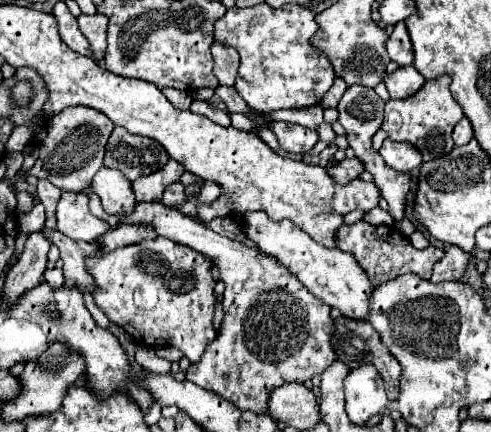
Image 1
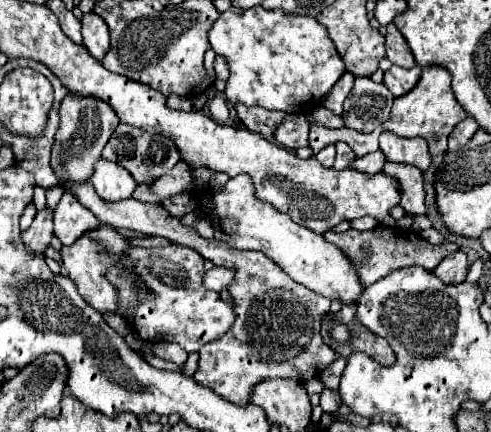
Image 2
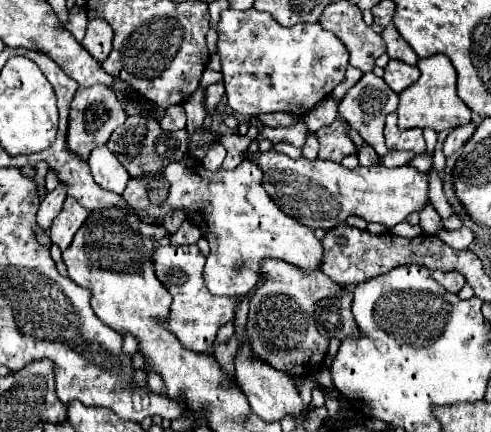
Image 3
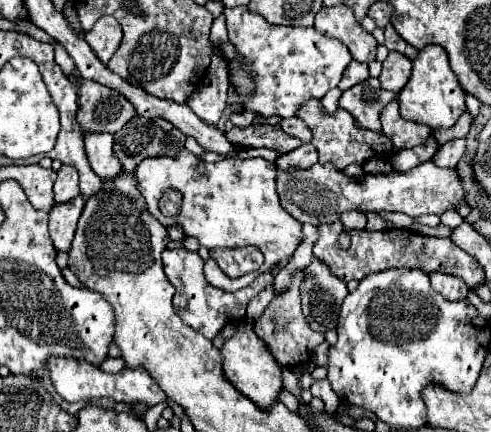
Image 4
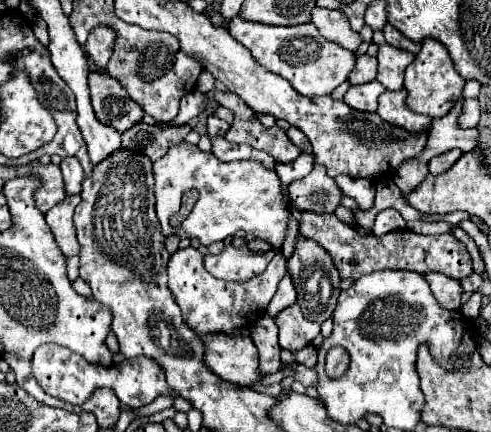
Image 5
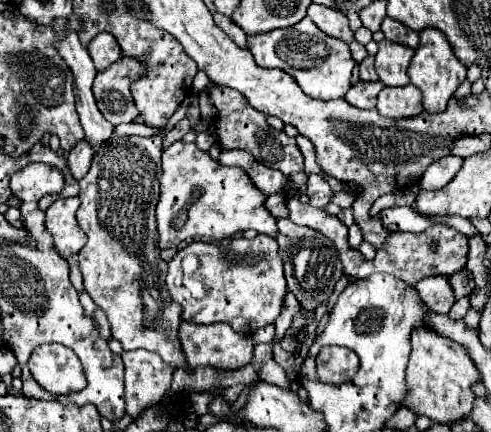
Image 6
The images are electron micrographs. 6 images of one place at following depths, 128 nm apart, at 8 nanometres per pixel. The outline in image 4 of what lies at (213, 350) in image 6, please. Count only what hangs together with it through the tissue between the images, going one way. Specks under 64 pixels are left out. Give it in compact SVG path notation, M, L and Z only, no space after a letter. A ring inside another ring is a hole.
M244 322L238 332L224 342L220 348L222 358L224 358L224 376L240 390L244 396L256 400L262 408L268 408L272 400L278 398L278 392L282 388L282 376L280 376L280 366L276 364L274 356L260 344L260 338L252 330L252 322Z

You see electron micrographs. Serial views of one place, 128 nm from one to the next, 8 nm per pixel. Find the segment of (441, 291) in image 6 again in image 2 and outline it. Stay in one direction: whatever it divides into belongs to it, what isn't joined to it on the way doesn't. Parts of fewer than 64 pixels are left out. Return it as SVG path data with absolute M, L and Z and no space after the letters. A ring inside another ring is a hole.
M454 252L446 260L440 262L440 266L434 270L434 276L438 276L444 284L460 284L466 280L468 274L468 260L464 252Z

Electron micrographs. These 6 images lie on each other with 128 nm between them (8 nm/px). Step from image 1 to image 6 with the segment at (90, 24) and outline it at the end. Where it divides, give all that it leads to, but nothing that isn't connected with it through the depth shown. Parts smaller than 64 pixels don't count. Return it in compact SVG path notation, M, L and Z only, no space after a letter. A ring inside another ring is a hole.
M94 38L92 44L88 46L88 50L90 50L90 56L98 70L108 68L110 64L114 64L116 60L122 58L122 50L120 50L120 44L116 42L116 38Z

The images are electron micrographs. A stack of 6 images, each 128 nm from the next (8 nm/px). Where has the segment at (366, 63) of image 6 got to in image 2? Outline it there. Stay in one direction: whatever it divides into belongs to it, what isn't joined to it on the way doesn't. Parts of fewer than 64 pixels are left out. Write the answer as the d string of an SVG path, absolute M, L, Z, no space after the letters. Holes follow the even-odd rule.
M346 72L336 84L334 84L334 88L328 92L328 96L322 100L322 104L326 106L326 108L330 108L336 116L342 116L342 102L344 102L344 98L350 94L350 90L352 90L352 86L354 86L354 74L350 74L350 72Z

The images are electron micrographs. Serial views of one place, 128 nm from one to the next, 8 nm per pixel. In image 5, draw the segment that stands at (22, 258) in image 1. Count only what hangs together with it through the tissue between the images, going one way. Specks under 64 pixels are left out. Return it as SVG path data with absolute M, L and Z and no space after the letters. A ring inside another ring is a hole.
M64 158L62 164L62 174L64 174L64 182L66 182L66 192L68 194L78 194L80 192L80 182L84 178L84 170L80 166L80 160L74 158Z

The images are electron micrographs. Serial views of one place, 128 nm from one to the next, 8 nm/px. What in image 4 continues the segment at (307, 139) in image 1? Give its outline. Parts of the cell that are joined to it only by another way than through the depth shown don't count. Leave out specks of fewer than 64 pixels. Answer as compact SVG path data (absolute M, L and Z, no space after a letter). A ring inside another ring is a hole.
M250 124L246 128L234 126L226 136L232 144L244 148L270 148L278 154L288 154L302 144L298 138L286 134L280 126L272 124Z

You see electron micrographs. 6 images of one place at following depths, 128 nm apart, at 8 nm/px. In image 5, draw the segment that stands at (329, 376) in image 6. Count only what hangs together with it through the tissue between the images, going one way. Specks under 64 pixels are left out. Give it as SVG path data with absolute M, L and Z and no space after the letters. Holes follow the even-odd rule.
M334 346L332 350L328 350L326 354L326 374L330 378L340 378L348 372L348 364L350 364L350 356L344 348L340 346Z

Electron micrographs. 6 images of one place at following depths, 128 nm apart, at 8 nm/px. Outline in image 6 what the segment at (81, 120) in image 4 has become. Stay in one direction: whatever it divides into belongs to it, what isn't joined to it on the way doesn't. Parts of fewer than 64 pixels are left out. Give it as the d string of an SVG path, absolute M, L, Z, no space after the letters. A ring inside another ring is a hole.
M128 56L96 74L94 78L96 104L112 126L132 122L138 116L130 94L130 86L132 82L142 78L146 70L148 70L146 62Z

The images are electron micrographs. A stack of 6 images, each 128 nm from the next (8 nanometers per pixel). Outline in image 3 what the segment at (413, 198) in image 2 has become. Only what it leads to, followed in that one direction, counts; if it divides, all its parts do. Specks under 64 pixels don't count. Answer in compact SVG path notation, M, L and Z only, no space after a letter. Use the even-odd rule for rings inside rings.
M426 148L426 152L424 154L418 154L410 162L410 166L416 166L416 170L422 170L424 166L428 166L428 170L430 170L432 168L432 158L434 158L434 148ZM428 204L428 208L424 208L424 212L420 212L420 220L422 220L422 232L424 234L436 234L436 232L444 230L442 218L432 208L432 204Z

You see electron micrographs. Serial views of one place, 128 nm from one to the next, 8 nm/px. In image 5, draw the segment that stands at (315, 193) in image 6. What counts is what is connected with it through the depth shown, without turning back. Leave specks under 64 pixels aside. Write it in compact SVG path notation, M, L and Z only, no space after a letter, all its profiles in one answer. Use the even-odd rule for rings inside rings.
M314 164L312 172L304 180L296 180L290 190L290 204L298 210L312 212L334 212L340 204L340 188L320 164Z

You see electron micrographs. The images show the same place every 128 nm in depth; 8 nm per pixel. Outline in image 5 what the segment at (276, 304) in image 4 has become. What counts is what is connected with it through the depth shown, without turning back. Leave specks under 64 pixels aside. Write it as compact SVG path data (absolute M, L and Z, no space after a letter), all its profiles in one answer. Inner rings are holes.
M298 304L282 310L276 324L280 328L280 346L286 350L300 350L320 334L320 324L306 320Z

